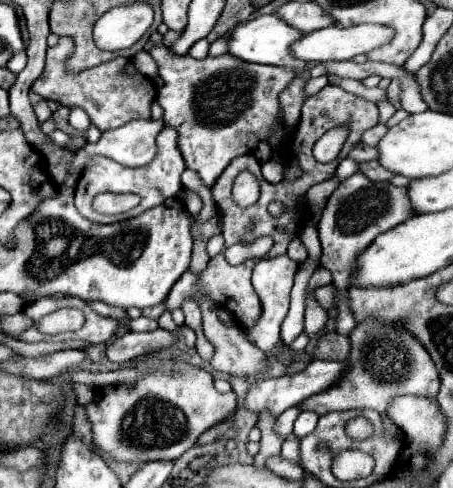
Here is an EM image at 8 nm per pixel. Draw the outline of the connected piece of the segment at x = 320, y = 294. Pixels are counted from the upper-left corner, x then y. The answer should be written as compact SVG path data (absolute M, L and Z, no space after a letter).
M321 286L321 288L315 288L313 290L313 298L319 302L321 308L329 310L329 308L335 308L335 296L337 296L337 290L335 286Z

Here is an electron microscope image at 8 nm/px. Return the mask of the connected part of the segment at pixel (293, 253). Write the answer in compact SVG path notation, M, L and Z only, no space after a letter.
M293 236L293 240L291 240L286 254L295 262L301 262L301 260L307 258L307 250L305 250L303 242L299 240L299 236Z

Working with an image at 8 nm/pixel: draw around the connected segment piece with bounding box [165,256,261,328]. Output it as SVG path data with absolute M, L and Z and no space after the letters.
M215 256L215 258L209 260L209 264L207 264L207 268L203 270L201 276L197 276L197 274L187 270L179 278L175 282L171 294L167 296L165 306L167 306L167 310L173 310L173 308L179 308L183 304L183 300L191 300L195 294L203 294L205 298L211 298L213 302L217 302L217 306L221 306L227 312L231 312L239 326L251 328L251 326L255 326L255 322L261 316L261 302L259 302L259 296L257 296L257 292L253 290L253 284L251 284L253 266L255 266L255 260L245 260L239 266L231 266L225 260L225 256Z

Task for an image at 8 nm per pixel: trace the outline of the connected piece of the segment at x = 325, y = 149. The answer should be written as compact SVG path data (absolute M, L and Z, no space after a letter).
M338 126L326 132L314 145L313 155L318 162L329 163L337 158L348 136L346 126Z

